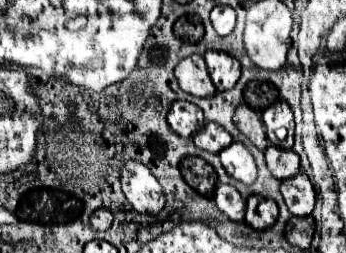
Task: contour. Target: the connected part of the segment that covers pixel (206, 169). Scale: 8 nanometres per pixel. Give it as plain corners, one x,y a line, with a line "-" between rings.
184,157
180,161
180,171
186,183
202,193
204,197
212,197
216,189
216,171
212,165
200,157

